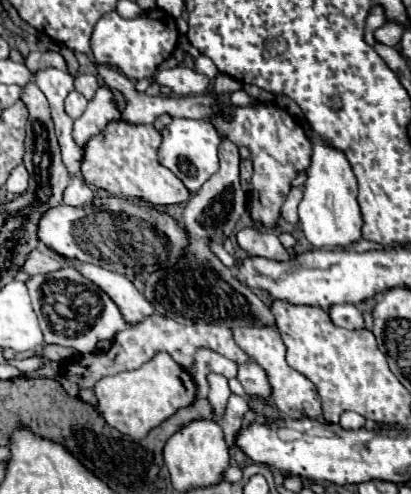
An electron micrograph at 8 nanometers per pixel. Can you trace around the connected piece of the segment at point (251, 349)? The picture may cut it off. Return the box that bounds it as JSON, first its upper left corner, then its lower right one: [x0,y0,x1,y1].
[234,325,320,419]

